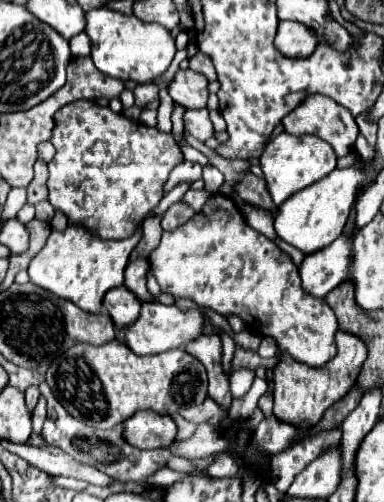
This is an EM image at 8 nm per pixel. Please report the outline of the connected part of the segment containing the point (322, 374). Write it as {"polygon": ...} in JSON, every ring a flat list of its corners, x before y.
{"polygon":[[337,332,337,356,325,364,325,368,309,368,297,360,289,360,289,356,279,356,279,364,273,370,275,382,275,418,279,422,291,424,295,428,315,426,327,408,335,402,343,400,343,396,355,386,361,366,367,358,367,348,355,336,345,332]]}

